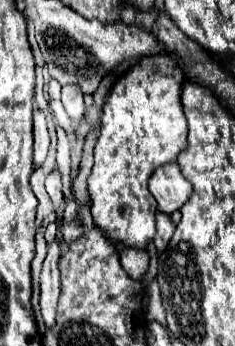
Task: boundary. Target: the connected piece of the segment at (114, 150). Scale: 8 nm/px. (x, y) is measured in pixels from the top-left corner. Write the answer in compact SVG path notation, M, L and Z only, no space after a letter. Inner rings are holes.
M145 56L115 82L105 100L95 164L87 182L93 200L93 222L113 244L147 250L147 244L155 238L157 202L147 182L159 166L175 162L179 150L187 146L187 122L179 96L181 82L183 72L177 62L167 56Z

